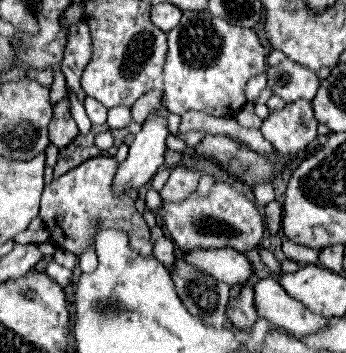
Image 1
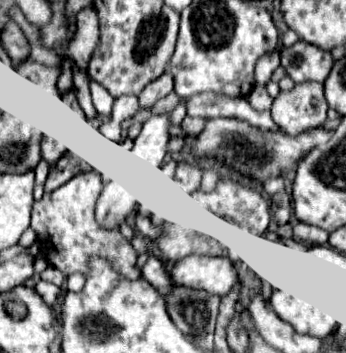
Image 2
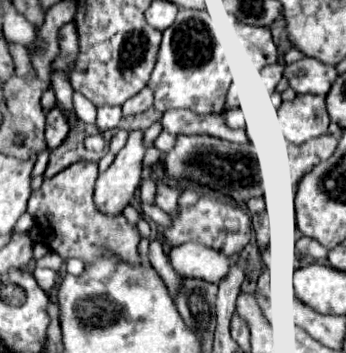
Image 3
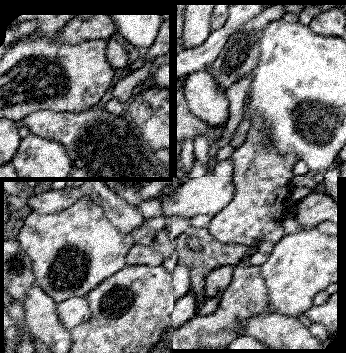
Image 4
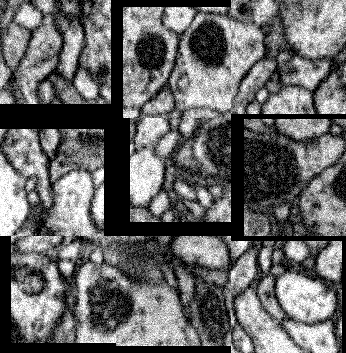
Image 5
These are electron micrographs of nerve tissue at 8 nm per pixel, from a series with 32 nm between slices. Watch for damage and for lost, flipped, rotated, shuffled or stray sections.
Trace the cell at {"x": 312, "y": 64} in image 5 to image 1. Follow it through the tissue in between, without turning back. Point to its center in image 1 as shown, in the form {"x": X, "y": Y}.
{"x": 288, "y": 81}

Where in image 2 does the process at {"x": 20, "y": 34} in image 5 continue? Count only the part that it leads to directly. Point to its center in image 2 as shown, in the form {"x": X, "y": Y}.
{"x": 12, "y": 39}

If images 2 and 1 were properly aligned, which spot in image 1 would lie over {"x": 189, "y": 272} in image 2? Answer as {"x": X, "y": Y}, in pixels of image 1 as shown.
{"x": 197, "y": 259}

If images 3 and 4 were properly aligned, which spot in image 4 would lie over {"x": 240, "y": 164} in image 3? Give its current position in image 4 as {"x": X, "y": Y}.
{"x": 95, "y": 150}

